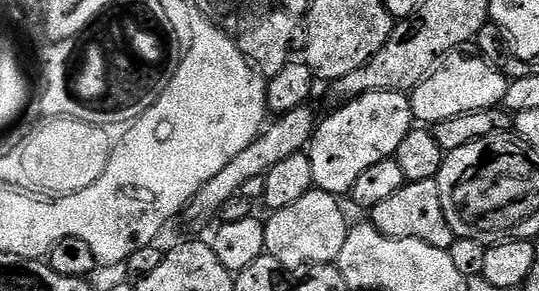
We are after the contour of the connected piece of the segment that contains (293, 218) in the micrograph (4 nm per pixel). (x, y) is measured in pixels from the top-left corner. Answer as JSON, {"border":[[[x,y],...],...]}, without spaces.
{"border":[[[313,190],[302,194],[302,198],[286,206],[286,210],[271,213],[264,220],[265,253],[287,268],[303,268],[309,264],[335,264],[342,254],[342,245],[346,242],[350,227],[350,221],[344,217],[340,204],[341,201],[329,192]]]}

